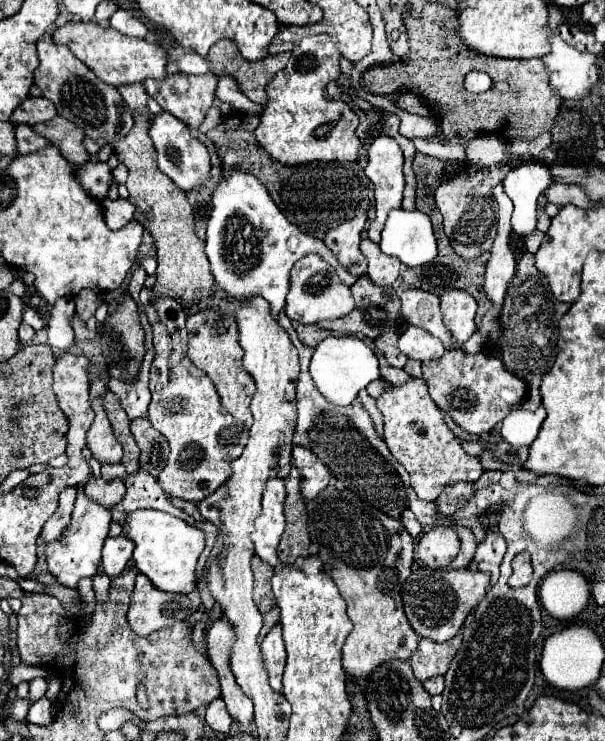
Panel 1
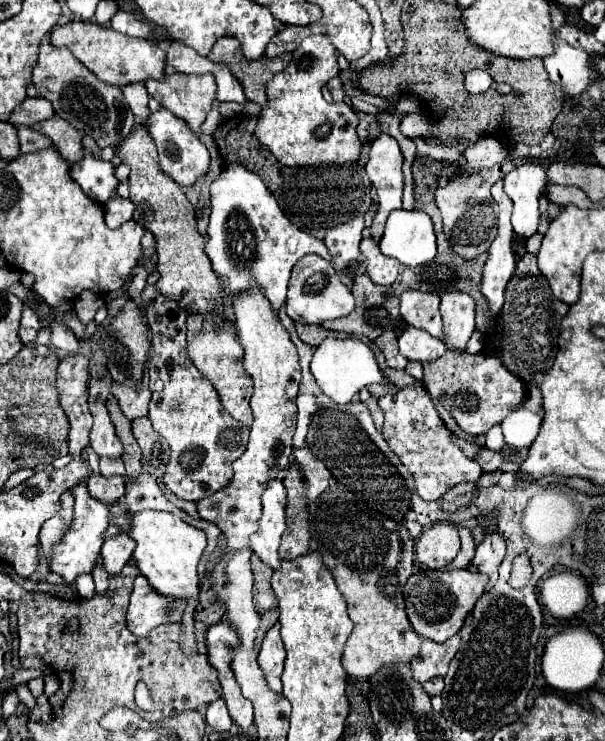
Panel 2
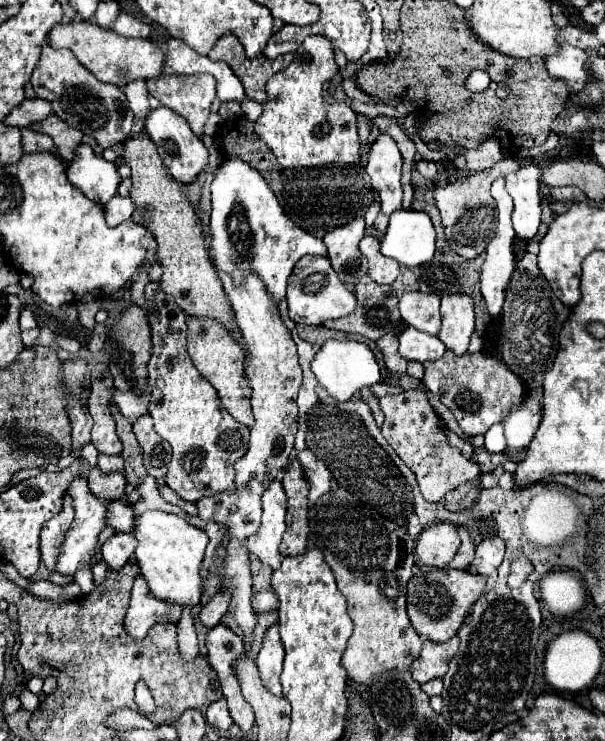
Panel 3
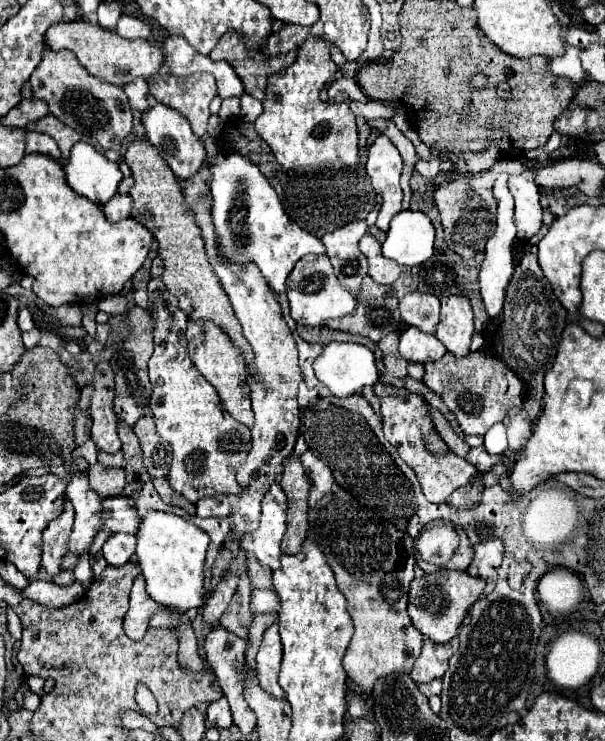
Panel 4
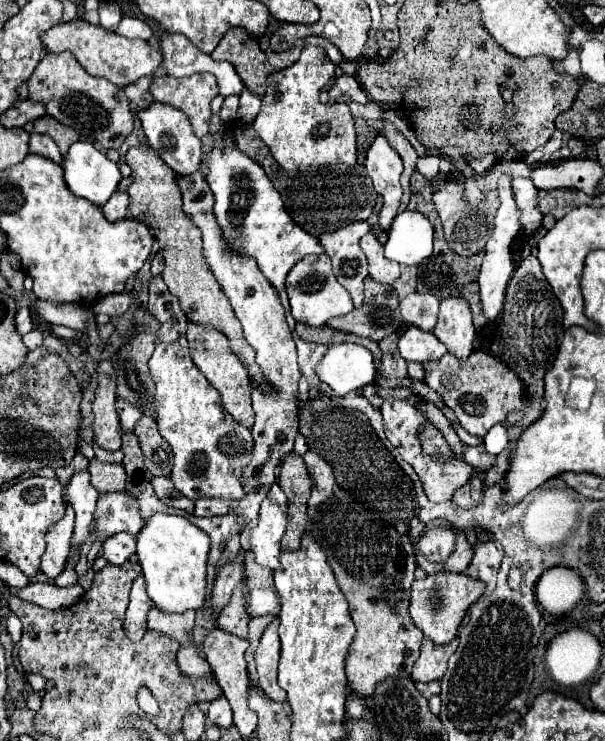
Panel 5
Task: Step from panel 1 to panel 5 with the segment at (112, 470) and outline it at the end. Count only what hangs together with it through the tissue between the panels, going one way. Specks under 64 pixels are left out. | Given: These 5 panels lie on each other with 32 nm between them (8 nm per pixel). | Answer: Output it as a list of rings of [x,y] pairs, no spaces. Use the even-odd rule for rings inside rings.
[[[94,444],[94,452],[96,452],[96,458],[104,464],[122,464],[122,452],[116,450],[116,452],[106,452],[102,450],[98,444]]]

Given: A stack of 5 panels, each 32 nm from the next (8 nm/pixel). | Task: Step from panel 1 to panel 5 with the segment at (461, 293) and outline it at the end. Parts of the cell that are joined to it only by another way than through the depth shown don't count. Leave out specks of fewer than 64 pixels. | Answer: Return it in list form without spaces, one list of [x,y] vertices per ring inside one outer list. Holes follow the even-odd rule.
[[[450,296],[440,302],[440,314],[438,314],[438,324],[434,328],[434,336],[456,358],[464,360],[470,356],[476,330],[466,300],[462,300],[460,296]]]

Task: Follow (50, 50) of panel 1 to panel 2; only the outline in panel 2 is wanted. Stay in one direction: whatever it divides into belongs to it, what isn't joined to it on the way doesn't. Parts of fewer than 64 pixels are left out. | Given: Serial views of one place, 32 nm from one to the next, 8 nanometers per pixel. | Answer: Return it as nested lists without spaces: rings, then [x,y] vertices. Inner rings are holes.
[[[50,42],[40,44],[40,60],[34,68],[34,86],[40,96],[50,100],[56,114],[64,116],[72,126],[96,140],[100,148],[114,146],[118,140],[130,134],[134,126],[134,114],[128,108],[120,88],[98,80],[68,48],[56,48]]]

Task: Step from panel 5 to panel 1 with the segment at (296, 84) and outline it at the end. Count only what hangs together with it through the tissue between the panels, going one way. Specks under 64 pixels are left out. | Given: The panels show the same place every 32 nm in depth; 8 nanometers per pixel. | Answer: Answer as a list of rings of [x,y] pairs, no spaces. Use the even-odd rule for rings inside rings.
[[[328,34],[308,36],[294,46],[286,68],[268,84],[268,102],[260,114],[256,138],[280,164],[354,162],[358,158],[360,140],[356,136],[356,112],[344,100],[326,98],[326,86],[340,78],[340,58],[342,54]]]

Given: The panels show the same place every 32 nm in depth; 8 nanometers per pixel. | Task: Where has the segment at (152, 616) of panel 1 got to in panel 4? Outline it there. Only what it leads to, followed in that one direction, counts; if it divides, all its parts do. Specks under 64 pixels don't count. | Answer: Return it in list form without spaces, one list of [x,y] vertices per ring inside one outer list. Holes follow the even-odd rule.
[[[138,576],[134,580],[132,586],[132,594],[130,594],[130,608],[126,612],[124,618],[124,632],[132,638],[132,640],[140,640],[144,638],[148,626],[150,626],[150,618],[154,612],[166,610],[162,604],[156,604],[148,592],[146,592],[146,582],[144,576]]]

